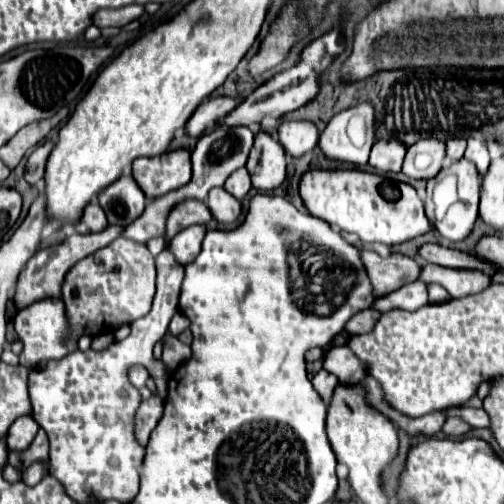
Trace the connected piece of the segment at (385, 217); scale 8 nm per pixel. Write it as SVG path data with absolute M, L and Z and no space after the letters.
M310 170L302 176L300 180L300 196L310 210L312 216L328 222L332 228L342 230L342 232L352 232L360 238L364 244L380 242L380 244L402 244L412 238L418 238L422 234L428 234L432 230L432 224L428 222L424 214L424 204L416 190L410 184L394 184L394 200L386 200L380 194L380 186L384 184L384 178L378 174L368 174L368 172L358 172L358 170Z

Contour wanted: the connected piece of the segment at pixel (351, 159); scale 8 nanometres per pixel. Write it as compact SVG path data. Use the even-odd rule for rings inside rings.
M366 102L336 114L328 122L326 130L320 134L320 150L328 160L348 162L348 164L356 164L356 166L364 166L368 162L372 144L374 144L374 108Z

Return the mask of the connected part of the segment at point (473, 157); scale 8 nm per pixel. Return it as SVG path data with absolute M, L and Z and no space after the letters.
M470 138L464 158L468 158L478 168L478 174L480 174L480 180L482 180L484 172L488 172L488 166L490 166L490 156L488 156L488 150L486 150L484 142Z

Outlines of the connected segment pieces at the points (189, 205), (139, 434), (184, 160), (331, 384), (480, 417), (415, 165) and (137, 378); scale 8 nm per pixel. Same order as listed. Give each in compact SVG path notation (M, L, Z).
M184 202L178 204L166 222L166 240L170 240L176 232L192 226L192 224L208 224L212 220L212 214L204 202Z
M152 396L148 402L140 404L140 408L136 412L134 434L136 434L136 440L142 446L146 446L150 432L154 430L154 426L158 424L158 420L162 418L162 410L164 410L164 404L162 404L162 398L158 398L158 396Z
M174 150L156 158L136 158L132 170L134 180L144 190L146 198L160 198L190 182L190 152Z
M320 370L320 372L316 372L316 374L314 374L312 384L314 384L314 388L318 390L318 394L322 396L322 400L324 400L324 402L328 402L328 400L332 398L334 390L336 390L338 380L336 380L336 376L334 376L334 374L330 374L330 372L326 372L326 370Z
M470 406L450 408L450 410L446 410L446 418L462 418L472 428L488 428L490 426L488 414L484 410L480 410L480 408L470 408Z
M422 138L416 146L410 146L404 158L402 172L410 178L432 178L440 172L444 158L444 142Z
M132 366L132 368L128 368L128 380L132 382L132 386L136 386L136 388L142 388L144 384L146 384L146 380L148 380L148 370L144 368L144 366Z

